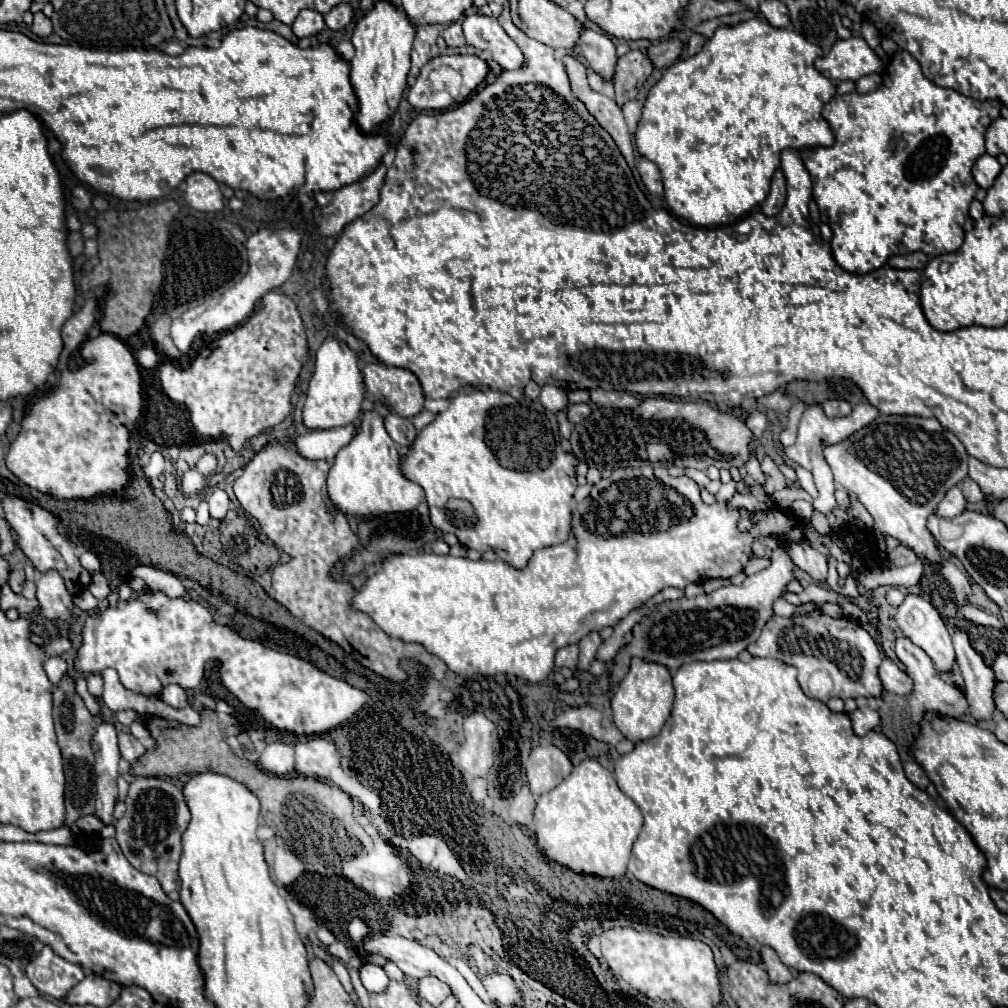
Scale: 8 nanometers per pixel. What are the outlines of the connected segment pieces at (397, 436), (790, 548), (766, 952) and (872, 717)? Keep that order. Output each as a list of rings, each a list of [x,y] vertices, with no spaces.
[[[385,414],[385,430],[387,434],[401,446],[409,446],[415,436],[417,436],[417,430],[415,426],[411,424],[409,418],[403,418],[403,416],[397,416],[397,414]]]
[[[791,540],[791,544],[783,544],[783,548],[787,550],[787,554],[791,556],[797,568],[811,574],[815,580],[827,578],[827,558],[817,548],[811,548],[807,540],[799,540],[799,542]]]
[[[763,946],[763,948],[761,948],[761,958],[763,958],[765,966],[767,966],[767,974],[769,974],[769,980],[771,980],[771,982],[775,982],[775,984],[785,984],[787,980],[793,978],[791,972],[789,972],[789,968],[779,960],[779,956],[777,956],[777,952],[775,952],[773,948]]]
[[[857,708],[855,712],[851,712],[851,720],[853,720],[853,730],[857,736],[865,736],[869,730],[873,730],[879,724],[879,714],[871,708]]]

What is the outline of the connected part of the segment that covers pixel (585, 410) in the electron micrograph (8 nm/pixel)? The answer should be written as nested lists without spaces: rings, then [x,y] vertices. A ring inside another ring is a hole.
[[[571,404],[569,410],[567,410],[567,416],[569,416],[569,420],[571,420],[573,424],[585,420],[589,414],[591,414],[589,404]]]

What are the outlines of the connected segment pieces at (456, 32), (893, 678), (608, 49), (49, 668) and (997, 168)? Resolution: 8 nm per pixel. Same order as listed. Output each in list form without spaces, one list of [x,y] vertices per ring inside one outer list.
[[[459,22],[449,24],[449,26],[445,28],[445,32],[443,32],[443,38],[445,38],[445,42],[447,42],[449,48],[459,48],[459,46],[465,44],[463,30],[461,30],[461,24],[459,24]]]
[[[889,658],[881,662],[879,678],[885,694],[899,694],[899,696],[911,694],[911,678],[903,670],[899,670]]]
[[[583,30],[579,48],[583,58],[589,62],[589,66],[605,80],[613,82],[613,72],[617,66],[617,54],[615,44],[609,36],[597,30]]]
[[[56,656],[56,660],[47,659],[43,664],[43,668],[49,680],[57,686],[67,670],[67,663],[61,657]]]
[[[983,154],[975,164],[973,164],[973,178],[981,188],[991,188],[993,180],[999,176],[1001,172],[1001,164],[997,162],[997,158]]]

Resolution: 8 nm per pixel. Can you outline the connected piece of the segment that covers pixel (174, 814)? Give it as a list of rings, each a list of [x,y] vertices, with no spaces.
[[[135,778],[129,784],[129,792],[125,798],[125,814],[121,820],[115,822],[117,828],[117,842],[131,862],[143,874],[155,876],[163,890],[169,894],[179,890],[179,858],[181,858],[181,834],[185,832],[191,814],[187,802],[183,800],[183,790],[163,778]]]

